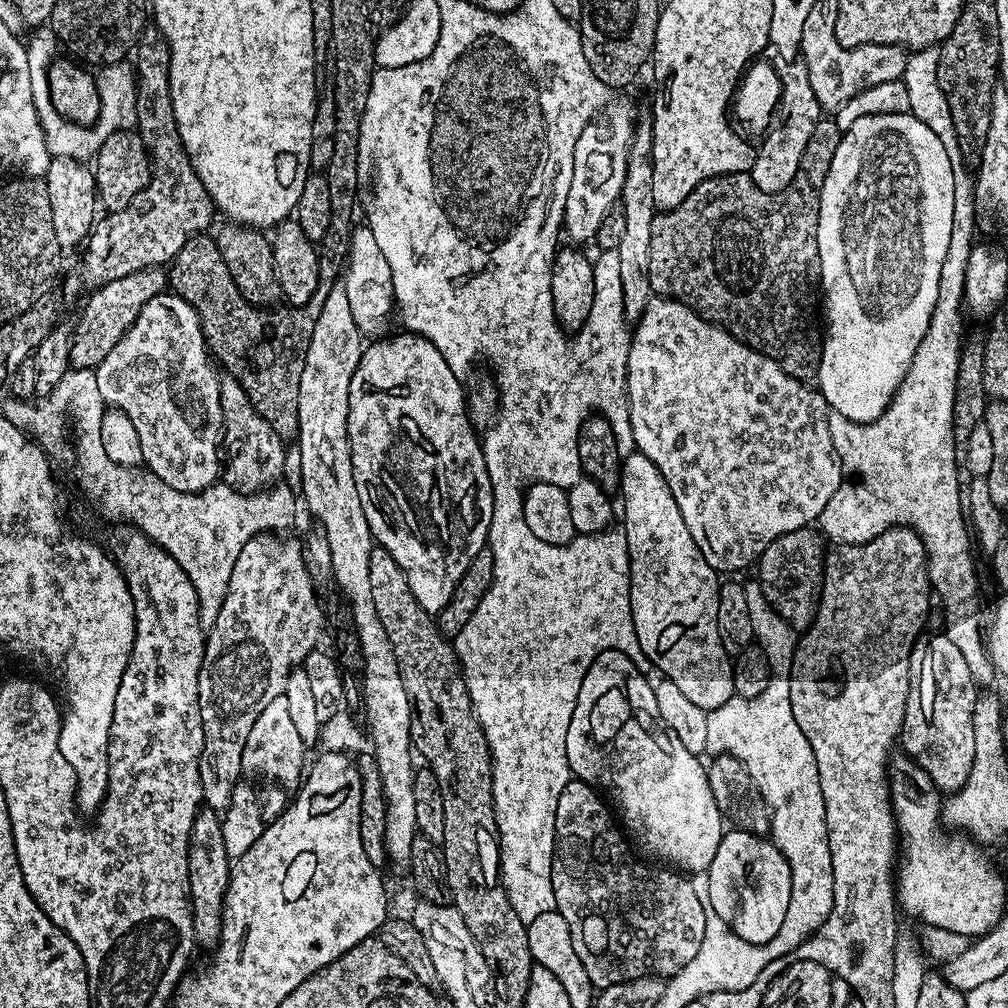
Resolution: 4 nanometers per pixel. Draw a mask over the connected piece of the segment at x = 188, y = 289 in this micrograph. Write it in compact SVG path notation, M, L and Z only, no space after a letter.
M201 234L191 236L178 250L178 254L167 269L170 288L175 295L187 302L198 314L200 325L204 331L205 345L210 349L211 355L221 365L225 364L227 375L235 378L246 390L254 410L266 418L270 424L270 430L278 434L285 442L295 441L300 435L300 423L298 422L298 386L302 382L302 366L306 362L306 350L310 346L310 338L314 338L314 322L318 322L318 314L322 310L322 302L326 302L329 285L321 282L314 298L310 302L299 306L276 306L271 310L254 305L243 296L235 286L230 271L226 268L226 262L222 260L222 254L211 235Z

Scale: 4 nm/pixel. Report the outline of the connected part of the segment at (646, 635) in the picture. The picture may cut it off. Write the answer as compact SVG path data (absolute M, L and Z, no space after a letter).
M634 451L623 457L620 465L619 495L624 495L624 524L622 531L626 534L630 566L630 606L632 607L632 625L638 642L644 651L644 659L660 671L663 679L674 682L694 706L711 710L722 706L732 695L733 661L724 651L718 638L718 598L720 597L721 577L716 569L709 566L702 558L702 550L690 538L682 510L666 486L666 478L641 452Z

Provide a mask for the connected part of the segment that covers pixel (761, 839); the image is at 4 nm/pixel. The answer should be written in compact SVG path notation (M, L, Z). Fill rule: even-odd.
M743 830L725 831L720 839L718 854L714 854L714 862L710 862L706 873L708 890L706 903L714 906L714 914L726 922L734 934L743 938L746 944L768 944L780 932L780 928L788 919L788 907L792 897L792 868L786 862L771 839L755 832Z

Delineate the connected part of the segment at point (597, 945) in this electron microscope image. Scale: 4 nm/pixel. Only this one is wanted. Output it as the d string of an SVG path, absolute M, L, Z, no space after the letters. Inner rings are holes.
M575 778L568 781L562 794L558 794L556 845L552 851L552 889L556 899L556 911L562 914L562 918L566 918L566 926L570 926L570 939L574 941L574 950L586 966L586 974L590 974L593 989L599 990L606 986L614 986L618 982L626 982L643 976L671 978L678 970L682 970L682 966L686 966L686 962L690 962L690 958L694 958L694 954L698 954L698 946L702 946L702 938L706 934L705 901L701 893L694 890L691 879L687 875L676 870L663 872L660 868L647 868L644 864L636 864L635 858L628 853L628 848L624 845L625 833L623 831L620 833L616 829L616 824L612 821L607 806L600 801L599 795L601 796L601 793L593 785Z

